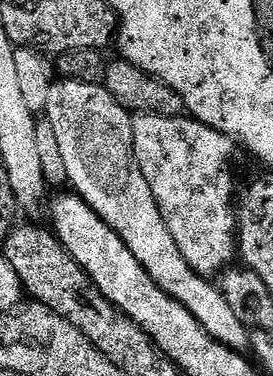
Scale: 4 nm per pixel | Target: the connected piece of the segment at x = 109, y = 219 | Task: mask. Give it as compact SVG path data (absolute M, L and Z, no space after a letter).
M57 80L47 92L47 104L43 114L44 117L51 120L51 124L55 128L55 136L59 139L63 165L66 166L69 177L68 185L121 237L123 244L127 244L127 248L131 248L131 256L135 256L135 260L139 260L139 264L143 264L147 276L151 276L151 280L155 280L155 284L159 284L159 288L163 288L163 292L167 292L167 296L179 300L179 304L183 304L183 308L187 308L191 312L191 316L195 316L195 320L199 320L201 327L212 338L219 340L219 344L232 350L248 351L250 349L250 327L245 326L243 320L239 320L239 316L235 316L231 304L227 304L220 289L214 283L213 286L209 283L212 281L209 281L204 275L196 274L185 263L179 252L179 244L175 244L175 240L171 240L171 232L159 212L159 204L135 160L133 118L130 111L124 110L105 91L104 85L95 82Z

